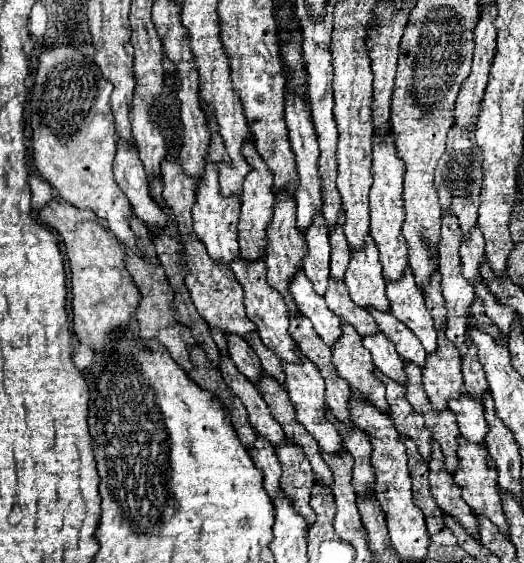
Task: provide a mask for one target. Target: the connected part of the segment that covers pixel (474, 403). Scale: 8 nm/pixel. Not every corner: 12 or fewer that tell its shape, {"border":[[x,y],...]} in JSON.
{"border":[[467,392],[449,400],[463,438],[485,444],[483,404]]}

